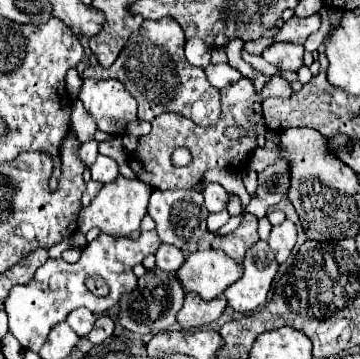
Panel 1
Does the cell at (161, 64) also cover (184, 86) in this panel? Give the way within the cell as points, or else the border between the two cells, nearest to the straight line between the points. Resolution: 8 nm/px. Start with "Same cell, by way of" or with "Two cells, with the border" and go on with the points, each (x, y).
Same cell, by way of (182, 88)

